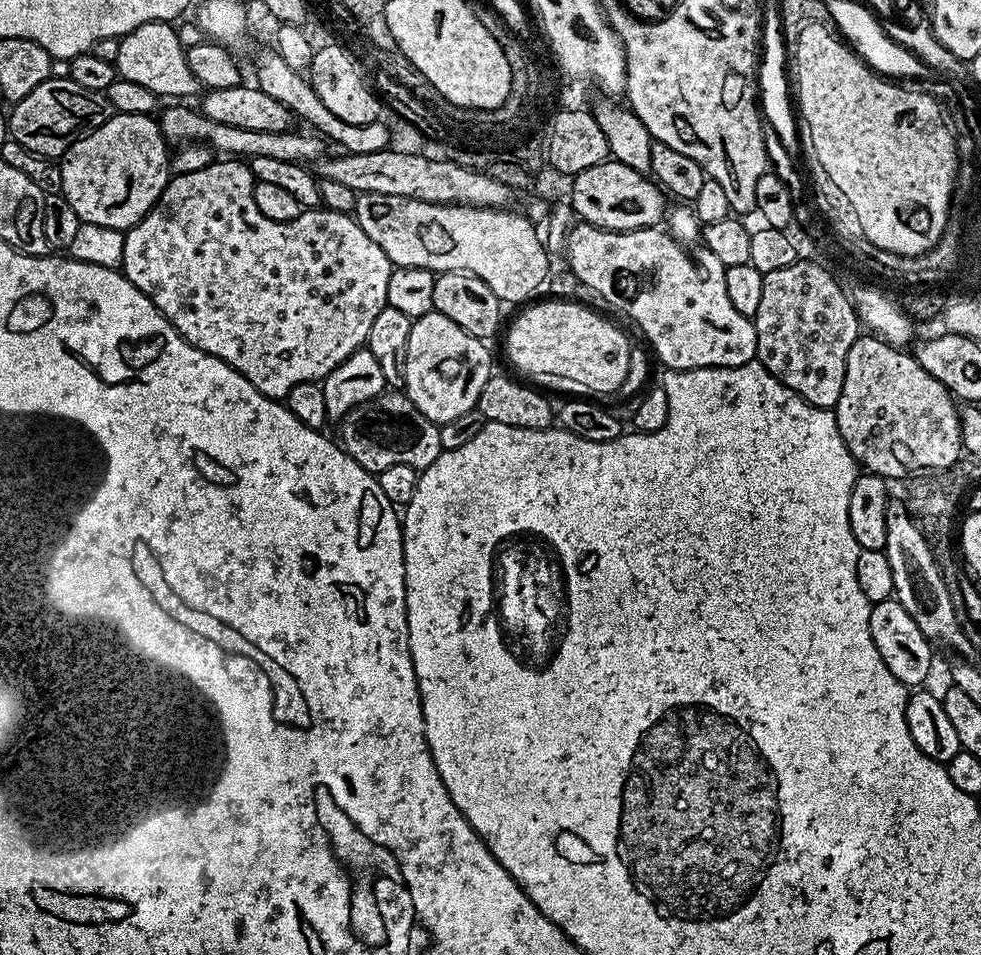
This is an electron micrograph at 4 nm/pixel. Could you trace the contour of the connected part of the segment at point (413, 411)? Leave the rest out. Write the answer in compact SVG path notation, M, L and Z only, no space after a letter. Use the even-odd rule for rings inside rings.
M385 390L374 399L350 410L339 421L339 443L358 466L378 474L390 466L414 466L417 470L429 468L440 457L440 429L410 398L400 390Z

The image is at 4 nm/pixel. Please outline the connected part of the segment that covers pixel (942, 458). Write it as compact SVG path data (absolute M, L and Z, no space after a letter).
M862 334L855 340L854 346L850 348L850 353L846 360L846 379L843 382L842 394L839 395L839 400L835 406L836 425L838 426L839 434L842 435L844 445L851 452L851 456L855 458L856 462L869 472L876 476L881 476L887 480L894 480L894 478L911 477L917 474L933 471L943 471L945 468L951 468L953 464L959 461L963 449L963 440L961 438L960 415L957 403L953 398L948 388L942 386L936 378L934 378L911 353L904 353L903 349L892 344L885 343L879 337L871 334Z

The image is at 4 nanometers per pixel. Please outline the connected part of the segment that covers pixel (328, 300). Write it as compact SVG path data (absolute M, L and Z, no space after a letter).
M220 158L208 164L206 170L173 175L148 215L124 232L122 271L128 281L138 290L142 290L142 294L146 294L150 302L154 302L156 309L170 320L177 332L194 347L226 362L235 372L241 372L264 396L287 398L294 386L311 380L323 381L339 364L346 362L350 354L361 351L367 345L370 326L374 326L378 310L382 310L388 303L386 286L390 286L390 274L394 265L378 246L378 242L371 240L366 230L362 230L362 226L356 223L351 215L327 210L304 210L296 220L291 220L288 224L266 218L266 214L258 210L258 202L254 202L257 183L251 167L236 158Z

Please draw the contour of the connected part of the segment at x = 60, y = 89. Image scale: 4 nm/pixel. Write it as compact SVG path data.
M53 75L42 82L42 86L34 86L26 98L11 105L12 113L6 116L9 137L39 156L63 157L64 151L75 140L102 126L114 115L114 107L108 98L103 92L78 86L78 82L69 80L67 75Z

